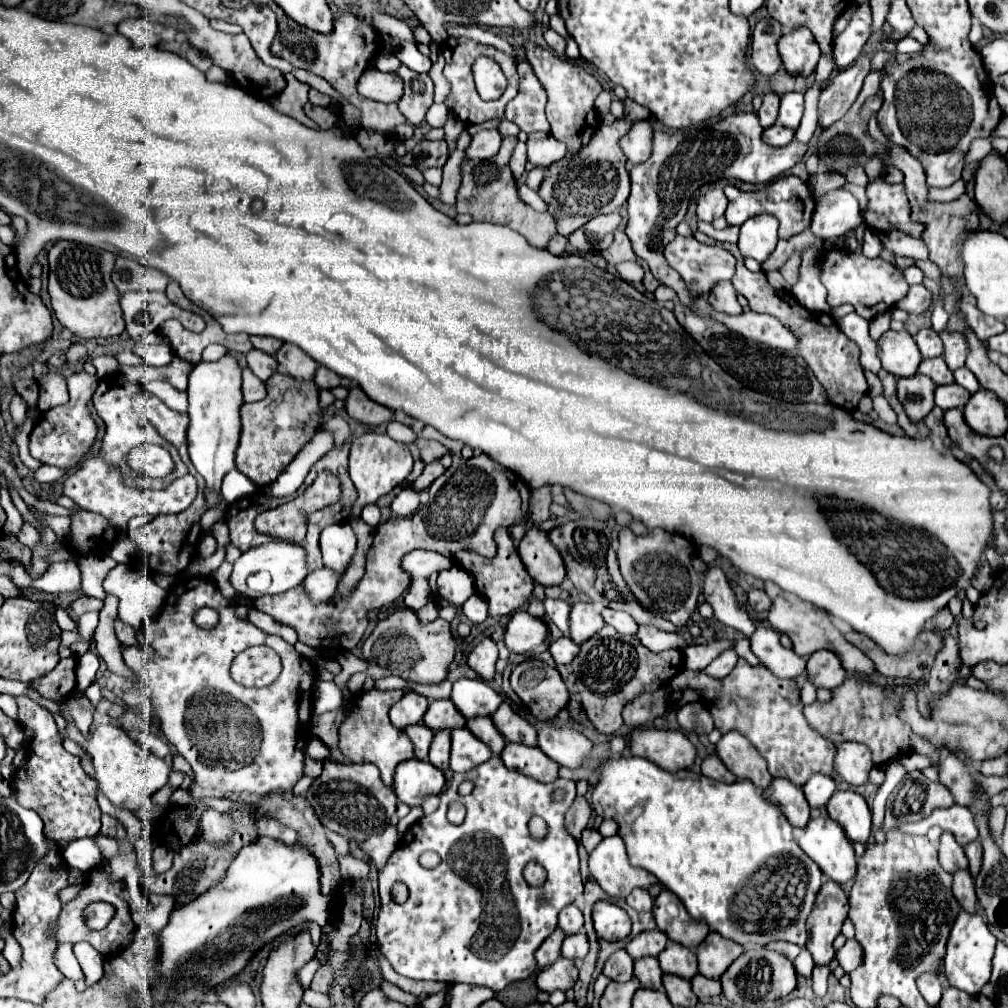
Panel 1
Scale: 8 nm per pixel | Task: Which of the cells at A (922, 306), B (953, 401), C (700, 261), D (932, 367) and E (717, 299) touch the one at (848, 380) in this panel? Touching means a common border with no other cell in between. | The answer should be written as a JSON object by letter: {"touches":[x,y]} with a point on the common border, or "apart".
{"A":"apart","B":"apart","C":{"touches":[733,256]},"D":"apart","E":{"touches":[734,286]}}

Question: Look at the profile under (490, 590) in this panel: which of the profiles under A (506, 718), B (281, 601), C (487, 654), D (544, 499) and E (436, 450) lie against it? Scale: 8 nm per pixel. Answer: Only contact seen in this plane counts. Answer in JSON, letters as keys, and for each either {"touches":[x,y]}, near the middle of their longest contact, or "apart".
{"A":"apart","B":{"touches":[495,542]},"C":"apart","D":"apart","E":"apart"}

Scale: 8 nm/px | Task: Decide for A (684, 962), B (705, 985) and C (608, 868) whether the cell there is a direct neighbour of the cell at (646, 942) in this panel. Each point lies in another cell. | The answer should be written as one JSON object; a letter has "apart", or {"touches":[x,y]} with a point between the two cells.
{"A":{"touches":[663,949]},"B":"apart","C":"apart"}

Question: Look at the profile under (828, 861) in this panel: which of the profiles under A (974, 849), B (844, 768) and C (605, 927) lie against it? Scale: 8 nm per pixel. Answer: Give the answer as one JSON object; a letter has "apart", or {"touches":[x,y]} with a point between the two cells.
{"A":"apart","B":"apart","C":"apart"}

